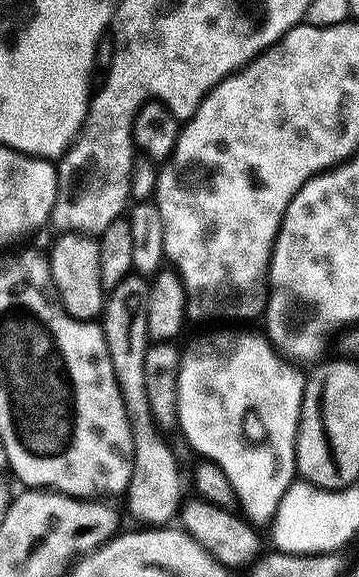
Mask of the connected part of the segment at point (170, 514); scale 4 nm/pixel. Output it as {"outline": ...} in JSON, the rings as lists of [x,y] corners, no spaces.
{"outline":[[[130,274],[107,296],[102,312],[102,326],[106,337],[106,349],[110,349],[110,365],[114,365],[114,377],[122,393],[126,417],[130,421],[130,433],[134,441],[134,457],[130,485],[126,492],[128,511],[144,527],[163,527],[177,518],[182,506],[180,499],[180,463],[172,452],[172,447],[163,439],[161,428],[156,426],[150,413],[150,397],[146,397],[146,353],[150,346],[148,338],[148,285],[143,275]]]}

